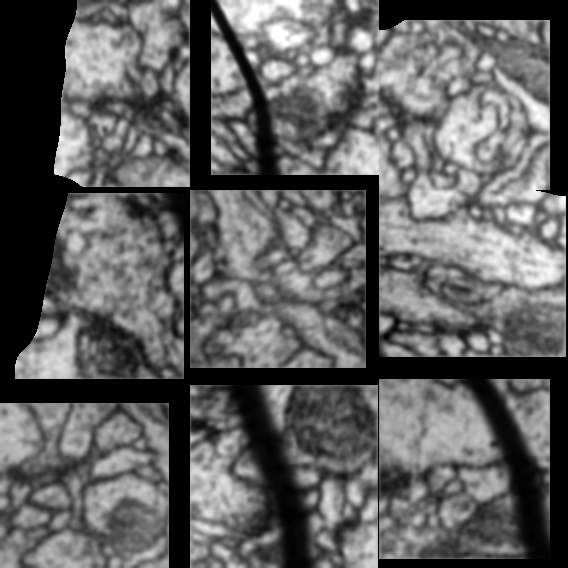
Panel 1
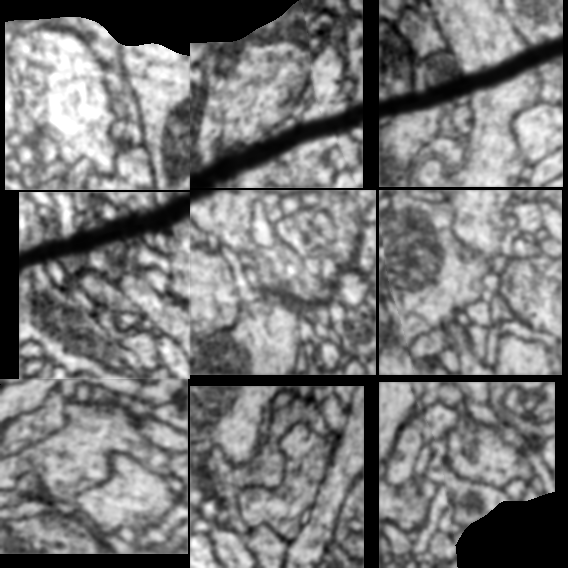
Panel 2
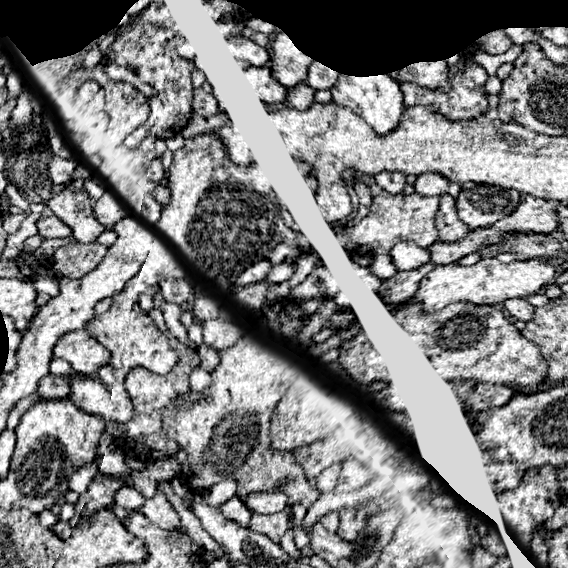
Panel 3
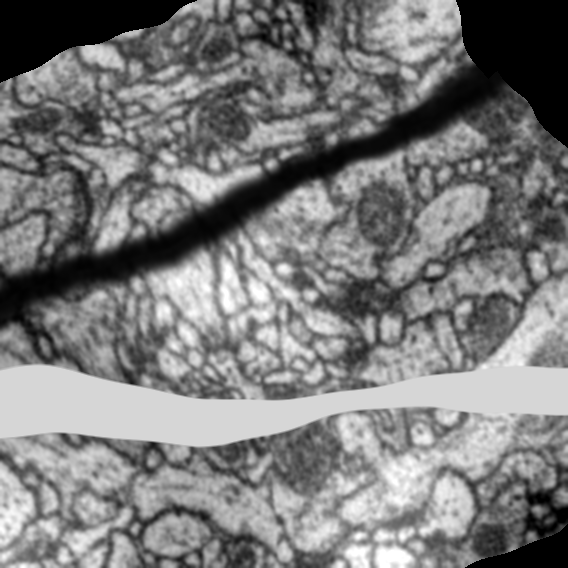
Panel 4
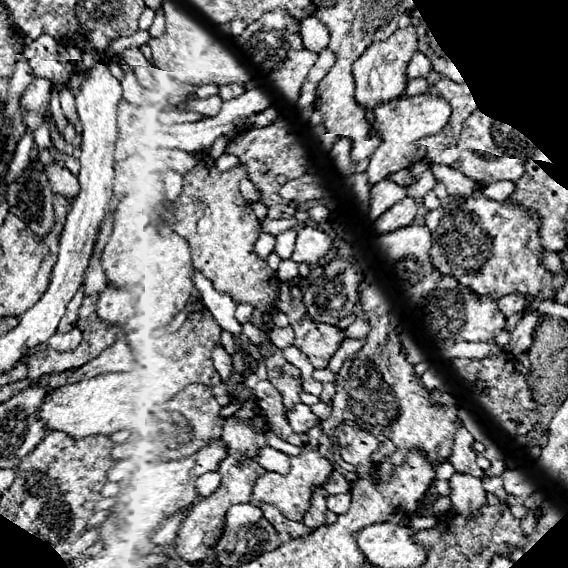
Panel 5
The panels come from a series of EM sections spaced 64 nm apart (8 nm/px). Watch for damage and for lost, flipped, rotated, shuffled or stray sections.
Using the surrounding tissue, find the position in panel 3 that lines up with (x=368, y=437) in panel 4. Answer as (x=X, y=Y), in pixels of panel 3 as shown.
(x=339, y=199)

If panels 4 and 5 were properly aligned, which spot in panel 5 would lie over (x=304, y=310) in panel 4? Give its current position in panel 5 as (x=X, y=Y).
(x=265, y=382)

